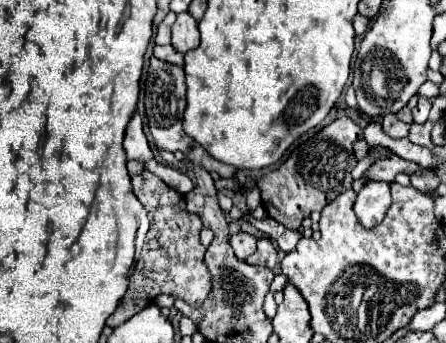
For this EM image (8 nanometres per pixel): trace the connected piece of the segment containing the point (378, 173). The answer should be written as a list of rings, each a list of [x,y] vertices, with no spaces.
[[[390,151],[388,157],[378,157],[372,163],[368,167],[368,171],[364,173],[364,177],[368,181],[386,181],[386,183],[392,183],[398,173],[416,173],[420,169],[422,169],[420,165],[416,165],[412,161],[404,161],[396,153]]]

